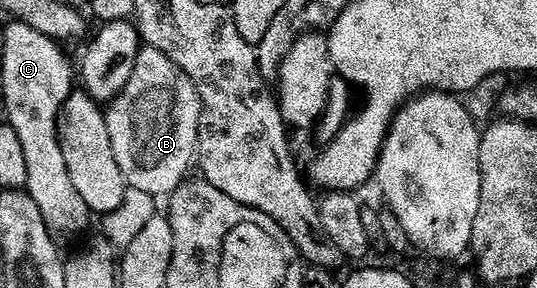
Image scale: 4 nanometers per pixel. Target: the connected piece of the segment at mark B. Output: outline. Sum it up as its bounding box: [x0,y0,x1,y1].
[106,46,202,197]

